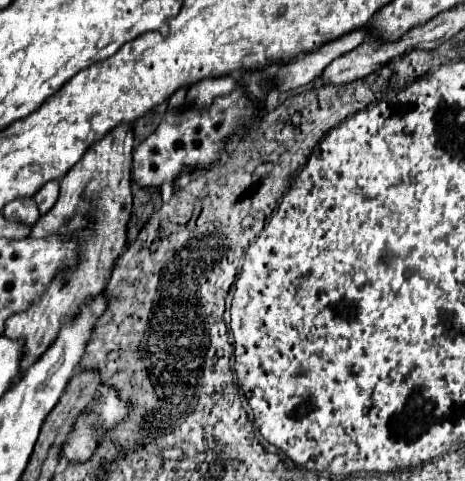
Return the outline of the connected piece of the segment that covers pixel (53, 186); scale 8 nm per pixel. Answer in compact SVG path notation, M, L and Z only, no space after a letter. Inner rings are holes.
M53 181L53 183L47 183L33 199L39 207L39 213L45 215L57 201L57 195L59 195L59 181Z

